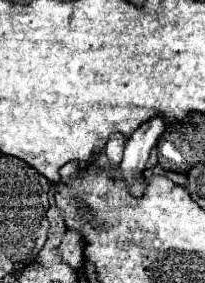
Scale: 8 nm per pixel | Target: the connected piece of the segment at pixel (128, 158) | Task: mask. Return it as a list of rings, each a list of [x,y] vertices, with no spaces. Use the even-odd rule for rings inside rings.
[[[157,117],[153,121],[147,121],[145,125],[141,125],[141,129],[137,129],[133,133],[133,137],[125,143],[121,171],[123,171],[123,181],[127,183],[129,193],[133,197],[143,197],[143,193],[147,189],[143,171],[145,171],[149,153],[161,139],[163,131],[165,131],[165,121],[161,121]]]

